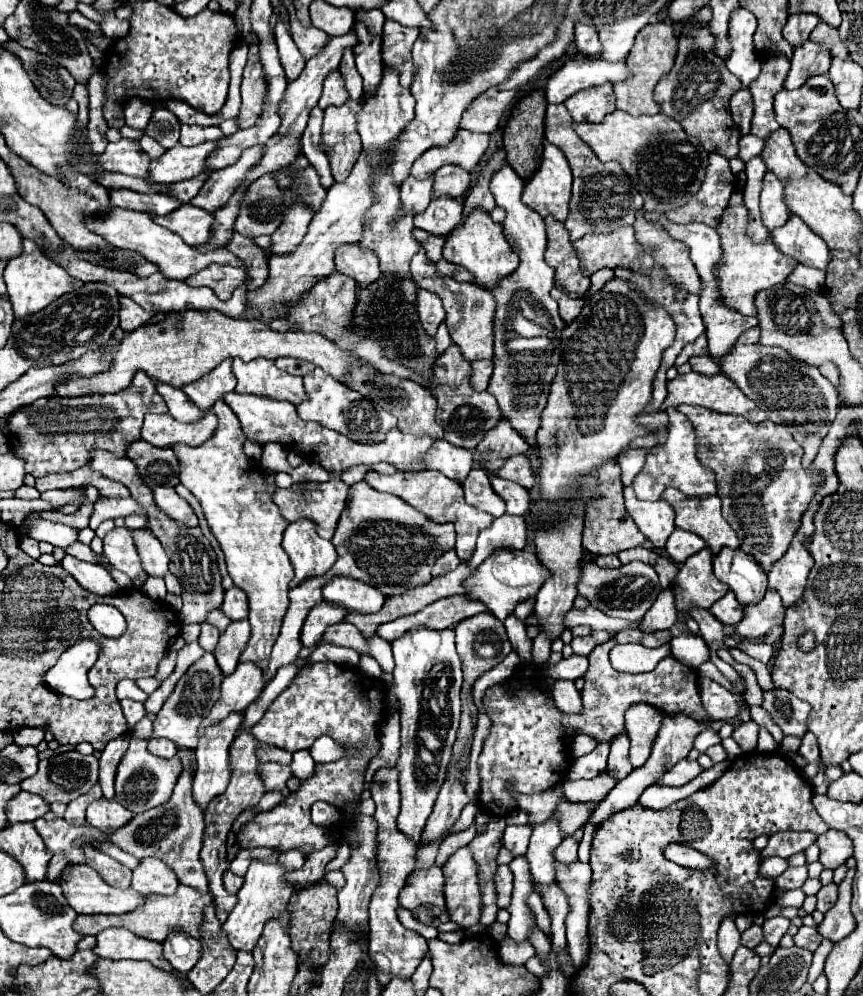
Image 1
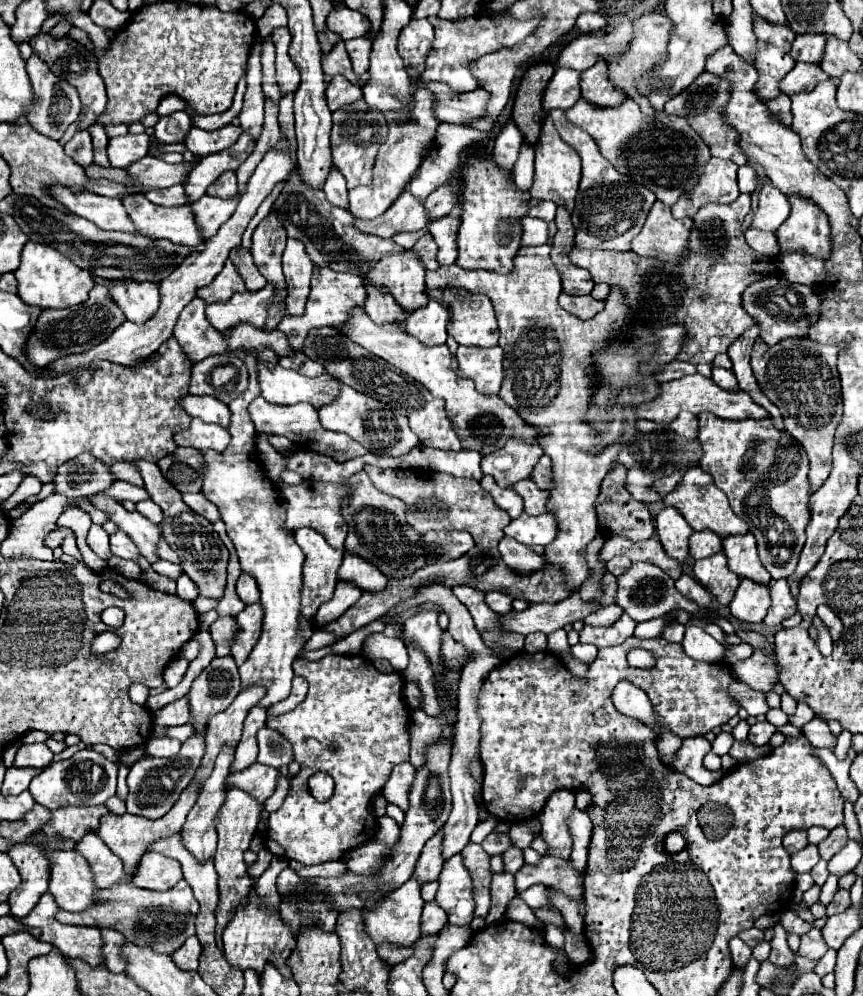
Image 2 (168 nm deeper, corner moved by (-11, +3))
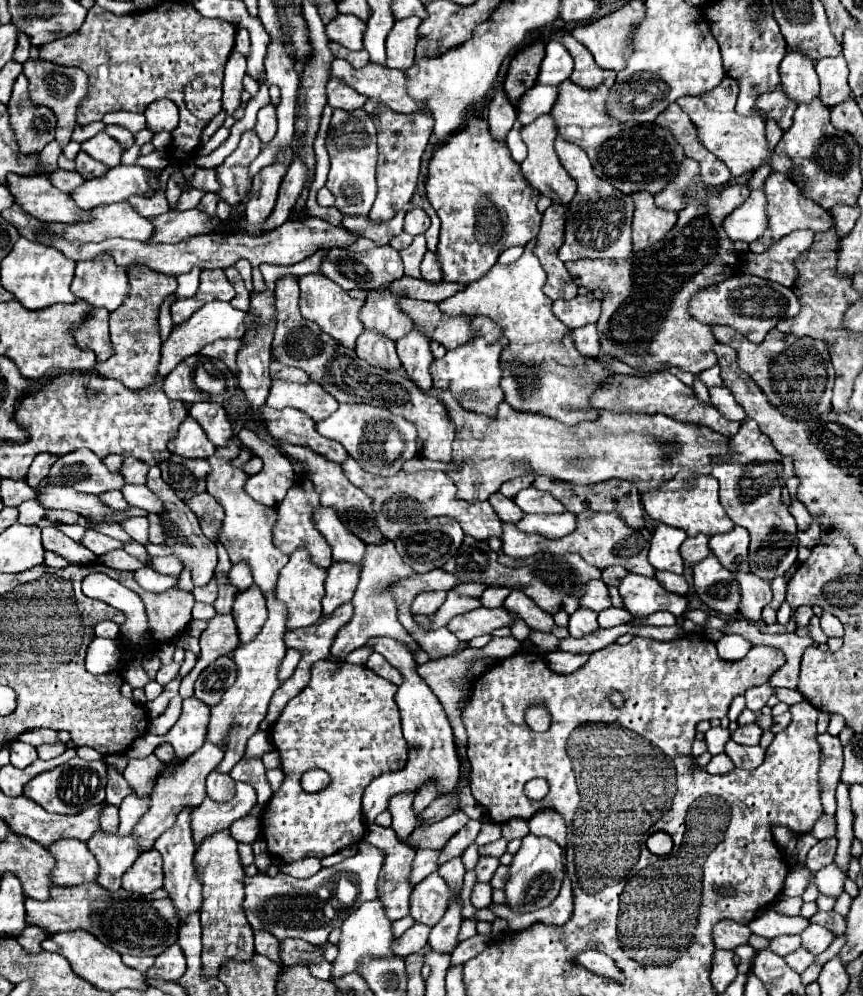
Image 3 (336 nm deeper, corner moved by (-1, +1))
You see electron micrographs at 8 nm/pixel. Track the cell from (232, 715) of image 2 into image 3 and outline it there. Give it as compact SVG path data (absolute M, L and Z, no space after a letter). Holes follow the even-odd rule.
M207 739L205 745L189 757L189 761L181 763L175 769L175 773L169 773L169 775L165 775L165 777L161 777L157 781L157 785L155 785L155 789L151 793L151 805L149 805L147 815L141 817L141 823L137 823L137 827L133 829L133 833L141 839L141 847L145 851L153 847L155 839L161 833L165 833L169 827L173 827L173 823L175 823L181 807L185 807L185 803L193 803L193 807L197 807L201 803L201 799L207 795L205 793L205 779L221 763L223 755L225 755L225 747L223 745L215 745L215 743L211 743Z

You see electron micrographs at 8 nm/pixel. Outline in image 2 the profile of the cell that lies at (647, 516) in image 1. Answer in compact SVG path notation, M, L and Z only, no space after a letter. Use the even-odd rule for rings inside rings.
M673 507L661 509L655 517L655 525L665 553L683 563L689 555L689 537L693 533L691 525L687 525L683 515L675 513Z

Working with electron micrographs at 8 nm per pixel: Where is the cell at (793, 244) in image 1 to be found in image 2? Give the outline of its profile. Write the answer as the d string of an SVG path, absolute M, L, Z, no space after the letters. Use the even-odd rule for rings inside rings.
M791 195L791 215L775 231L781 253L805 251L813 257L827 259L831 253L829 223L823 209L819 209L811 199Z

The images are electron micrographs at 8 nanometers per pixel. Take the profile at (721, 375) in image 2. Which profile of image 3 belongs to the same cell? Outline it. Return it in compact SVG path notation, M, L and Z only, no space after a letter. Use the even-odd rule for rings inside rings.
M719 385L719 387L709 387L709 397L711 397L711 403L721 411L721 415L725 415L727 419L737 419L737 421L745 421L747 415L745 411L741 409L741 405L735 401L733 393L725 387L725 385Z

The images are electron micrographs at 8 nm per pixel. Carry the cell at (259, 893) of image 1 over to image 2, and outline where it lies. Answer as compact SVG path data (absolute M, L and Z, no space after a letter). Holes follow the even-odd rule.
M251 893L249 903L245 905L245 909L239 909L235 913L233 921L225 927L223 943L225 943L225 957L227 957L227 961L239 971L255 969L259 973L259 979L261 979L263 969L265 969L267 963L271 963L277 969L281 969L281 965L287 963L291 951L297 945L297 941L291 935L289 927L281 921L281 915L277 911L273 911L273 909L259 907L255 893Z

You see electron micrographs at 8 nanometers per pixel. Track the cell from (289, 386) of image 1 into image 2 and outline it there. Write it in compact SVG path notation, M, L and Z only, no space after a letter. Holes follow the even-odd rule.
M259 363L259 383L261 395L269 403L293 405L307 401L315 409L329 405L335 397L339 397L341 389L341 383L327 373L321 377L305 377L293 369L283 369L281 365L269 369L263 363Z

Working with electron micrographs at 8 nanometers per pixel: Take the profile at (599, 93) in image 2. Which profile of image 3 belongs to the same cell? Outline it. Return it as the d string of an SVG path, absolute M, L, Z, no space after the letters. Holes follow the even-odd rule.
M565 35L561 39L561 43L565 45L565 49L573 55L575 59L575 69L571 73L571 81L583 89L597 89L601 85L605 87L613 87L615 83L615 71L605 71L601 67L597 67L593 55L581 45L577 43L571 35Z

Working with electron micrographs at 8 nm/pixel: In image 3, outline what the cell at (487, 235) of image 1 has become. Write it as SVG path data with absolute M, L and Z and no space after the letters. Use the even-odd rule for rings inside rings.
M473 117L473 123L451 135L447 143L435 149L425 183L427 199L441 219L441 235L437 255L441 259L443 281L473 283L481 279L497 257L513 247L525 245L539 233L541 213L537 211L539 193L525 183L519 163L509 155L505 143L497 143L489 135L489 125Z

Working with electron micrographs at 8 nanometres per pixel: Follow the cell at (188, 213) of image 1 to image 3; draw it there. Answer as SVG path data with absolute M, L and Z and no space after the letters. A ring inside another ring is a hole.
M129 201L101 205L93 209L93 221L75 223L75 225L57 225L61 235L69 235L69 239L103 241L107 237L149 241L155 235L155 225L149 217L139 215Z

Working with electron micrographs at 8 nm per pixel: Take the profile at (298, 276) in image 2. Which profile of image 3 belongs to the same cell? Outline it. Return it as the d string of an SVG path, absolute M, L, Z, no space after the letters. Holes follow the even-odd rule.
M283 275L275 283L277 291L277 329L273 339L275 359L303 369L311 381L321 383L339 403L373 403L375 407L385 407L393 415L405 417L417 429L417 449L427 459L451 461L451 443L455 437L453 423L447 419L447 411L437 397L423 395L419 387L393 371L369 365L365 359L357 357L355 349L347 349L333 337L323 335L319 325L307 321L299 313L299 283L295 275Z

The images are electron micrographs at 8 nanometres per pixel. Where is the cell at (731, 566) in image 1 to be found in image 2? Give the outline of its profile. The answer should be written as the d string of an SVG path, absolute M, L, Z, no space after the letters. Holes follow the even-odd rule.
M753 533L745 535L731 535L723 539L723 553L729 559L729 569L737 573L739 577L747 577L751 581L767 585L771 581L771 575L767 569L763 569L759 557L757 557L757 541Z

